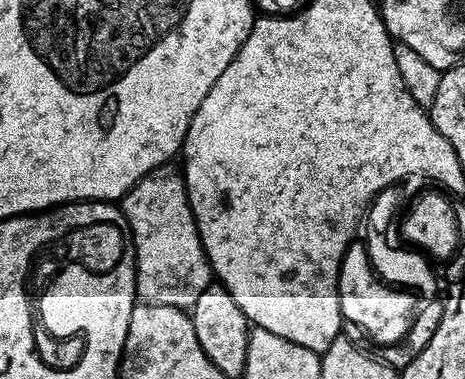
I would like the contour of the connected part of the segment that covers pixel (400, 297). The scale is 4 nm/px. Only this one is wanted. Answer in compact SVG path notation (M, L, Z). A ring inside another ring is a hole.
M353 240L340 265L340 312L343 321L353 322L358 329L365 330L376 344L388 346L406 336L417 309L417 299L407 289L389 285L378 277L368 258L365 243Z

